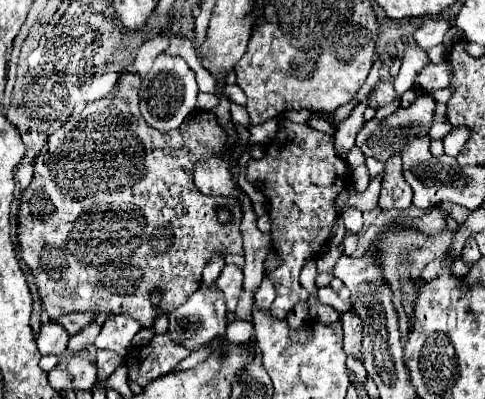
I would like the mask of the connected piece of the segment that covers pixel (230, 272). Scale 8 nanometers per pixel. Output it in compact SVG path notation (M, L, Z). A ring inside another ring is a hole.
M226 266L222 270L222 274L216 280L216 288L224 292L226 298L226 308L230 312L234 312L236 304L238 304L238 296L242 290L242 268L240 266Z

